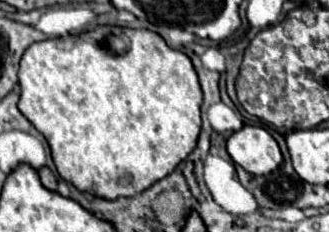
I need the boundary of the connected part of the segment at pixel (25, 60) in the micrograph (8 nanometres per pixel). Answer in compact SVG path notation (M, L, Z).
M139 31L137 35L133 35L131 47L125 55L111 55L107 53L97 41L89 41L93 39L89 33L81 33L77 37L57 37L57 39L45 39L39 43L33 43L25 55L21 57L21 67L19 67L19 87L21 87L21 99L19 99L19 111L33 123L33 127L47 139L49 147L51 147L51 157L55 161L55 167L59 171L59 175L73 183L79 191L101 197L101 199L117 199L117 197L133 197L141 191L145 191L147 187L151 187L155 181L163 179L165 175L169 175L197 145L197 137L201 131L201 115L199 115L199 107L201 107L201 87L199 87L199 79L197 73L193 71L193 63L189 61L189 57L181 51L175 51L171 47L167 47L167 43L163 41L161 35L153 33L153 31Z

